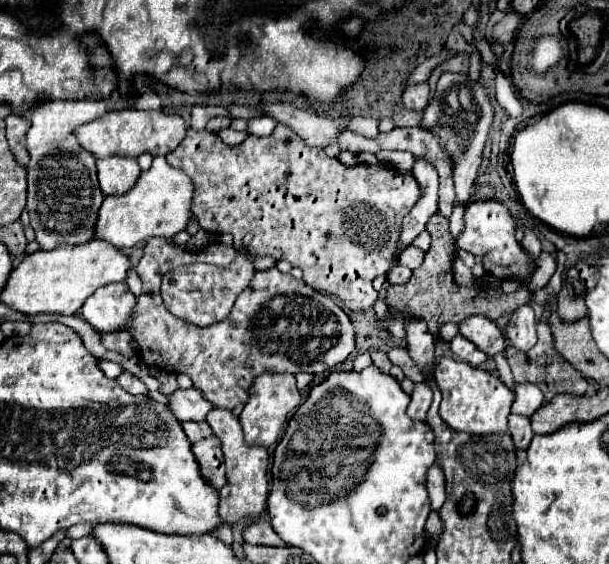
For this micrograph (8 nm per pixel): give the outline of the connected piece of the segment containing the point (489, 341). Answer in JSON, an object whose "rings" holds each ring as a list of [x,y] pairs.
{"rings":[[[483,315],[465,317],[459,323],[459,333],[465,339],[469,339],[471,343],[475,343],[489,357],[493,357],[495,353],[505,351],[505,347],[507,347],[505,335],[497,329],[497,325],[491,319],[483,317]]]}

